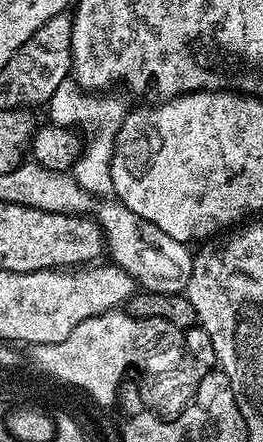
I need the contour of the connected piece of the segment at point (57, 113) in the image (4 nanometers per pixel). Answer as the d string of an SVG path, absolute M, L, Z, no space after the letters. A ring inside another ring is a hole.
M68 77L59 83L55 94L46 104L45 111L48 111L48 120L52 124L65 128L85 125L94 130L89 137L89 145L82 148L80 155L71 166L71 176L93 196L107 197L113 193L110 163L113 159L114 143L117 141L118 132L122 129L126 115L132 112L131 100L133 100L132 96L127 93L123 93L119 98L115 93L94 93L79 89L77 82Z

